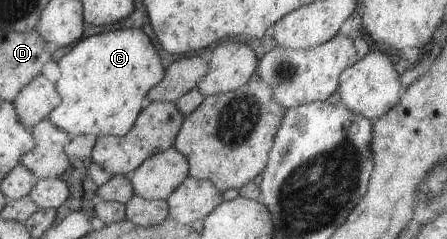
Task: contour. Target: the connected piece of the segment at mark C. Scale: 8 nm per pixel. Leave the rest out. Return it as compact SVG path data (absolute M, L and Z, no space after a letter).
M137 28L102 32L82 38L61 56L57 62L59 78L55 83L61 101L48 116L48 120L60 130L74 135L118 135L130 130L142 108L142 98L164 76L165 69L160 63L154 45Z

